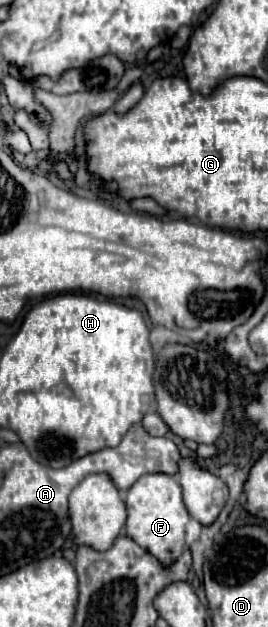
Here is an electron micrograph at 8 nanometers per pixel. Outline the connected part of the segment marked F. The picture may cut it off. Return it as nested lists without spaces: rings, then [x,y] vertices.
[[[145,474],[141,476],[125,494],[127,524],[125,532],[135,540],[145,552],[157,558],[165,568],[169,568],[185,550],[185,524],[191,520],[187,508],[183,506],[181,486],[175,476],[169,474]]]

